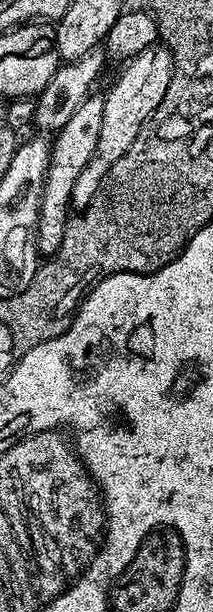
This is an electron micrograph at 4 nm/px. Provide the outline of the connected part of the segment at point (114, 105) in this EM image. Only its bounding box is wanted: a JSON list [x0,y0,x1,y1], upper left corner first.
[72,45,174,209]

